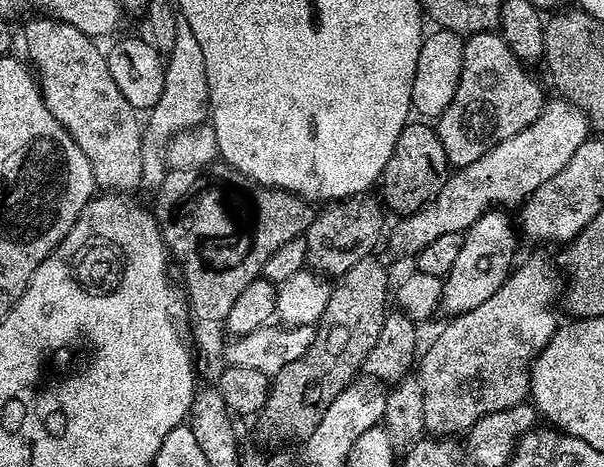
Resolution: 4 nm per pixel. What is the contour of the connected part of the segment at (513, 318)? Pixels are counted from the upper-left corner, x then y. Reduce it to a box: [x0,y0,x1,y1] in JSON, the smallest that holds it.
[420,258,559,435]

